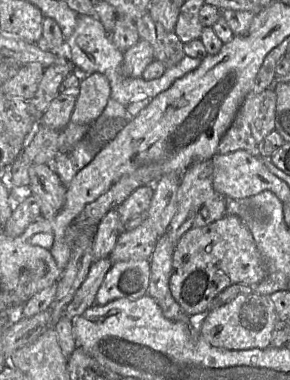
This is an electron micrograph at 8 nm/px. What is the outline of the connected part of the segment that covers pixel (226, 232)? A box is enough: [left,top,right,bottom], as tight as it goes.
[169,215,267,315]

